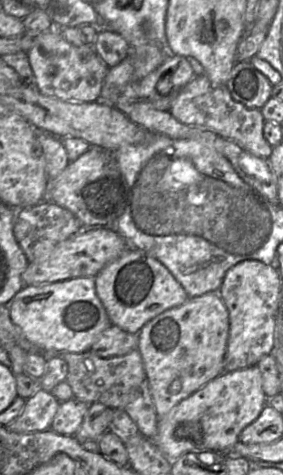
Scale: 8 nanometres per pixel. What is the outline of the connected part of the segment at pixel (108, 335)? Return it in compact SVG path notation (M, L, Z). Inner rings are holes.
M111 325L98 336L89 351L98 357L110 358L137 350L138 343L138 334L132 334Z

